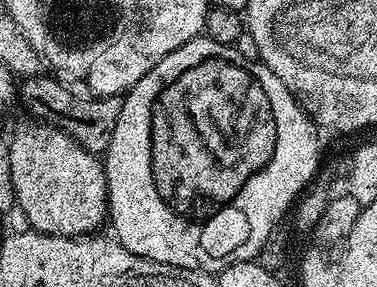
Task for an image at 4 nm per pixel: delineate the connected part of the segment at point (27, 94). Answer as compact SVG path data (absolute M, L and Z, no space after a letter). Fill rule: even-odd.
M42 73L35 78L21 80L20 103L22 99L23 105L34 114L35 120L48 123L51 127L60 128L84 149L104 153L112 141L112 133L116 129L116 121L120 117L123 96L103 95L81 99L80 96L73 95L69 89L71 90L61 78Z

